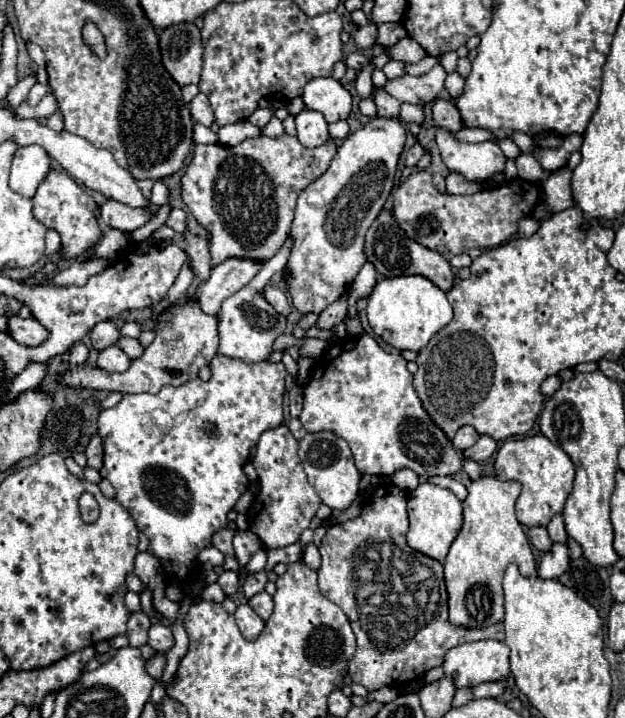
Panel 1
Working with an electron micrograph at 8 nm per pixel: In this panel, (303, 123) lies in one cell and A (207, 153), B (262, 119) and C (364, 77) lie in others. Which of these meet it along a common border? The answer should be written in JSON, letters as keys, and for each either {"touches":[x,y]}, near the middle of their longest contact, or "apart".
{"A":{"touches":[310,147]},"B":"apart","C":"apart"}

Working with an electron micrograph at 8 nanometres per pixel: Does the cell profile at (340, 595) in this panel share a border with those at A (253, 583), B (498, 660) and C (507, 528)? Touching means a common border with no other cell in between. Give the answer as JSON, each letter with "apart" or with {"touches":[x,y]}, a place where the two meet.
{"A":"apart","B":{"touches":[470,641]},"C":{"touches":[447,608]}}

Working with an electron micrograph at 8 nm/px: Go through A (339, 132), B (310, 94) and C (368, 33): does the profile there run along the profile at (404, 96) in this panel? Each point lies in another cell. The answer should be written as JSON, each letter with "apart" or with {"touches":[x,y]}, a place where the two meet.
{"A":"apart","B":"apart","C":"apart"}

